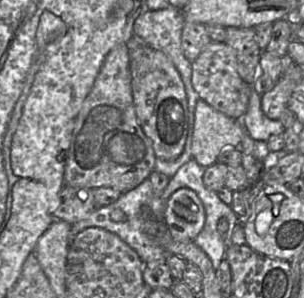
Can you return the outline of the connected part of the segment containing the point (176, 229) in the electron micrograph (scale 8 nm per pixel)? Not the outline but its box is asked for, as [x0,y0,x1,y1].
[164,188,205,241]

